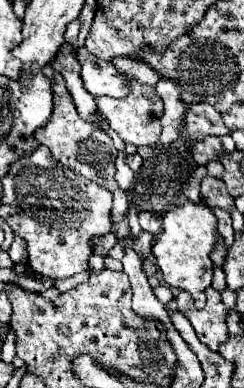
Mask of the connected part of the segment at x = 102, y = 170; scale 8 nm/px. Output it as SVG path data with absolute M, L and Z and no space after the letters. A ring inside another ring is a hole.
M46 64L42 72L52 80L54 112L52 112L50 122L48 122L44 128L36 130L36 134L34 134L36 140L38 140L40 144L48 146L50 152L52 152L52 156L54 156L58 162L62 162L64 166L72 168L74 172L82 174L84 178L88 178L88 180L92 180L92 182L96 182L96 184L100 184L100 186L112 190L112 194L114 194L112 216L114 216L114 220L120 220L120 224L118 224L118 228L114 230L114 234L116 234L116 238L126 238L128 232L130 232L130 230L128 230L128 222L126 222L126 218L124 218L124 216L126 216L126 210L128 210L128 194L122 192L122 188L118 186L118 182L116 182L116 178L114 178L114 172L116 172L116 168L114 168L116 148L114 148L114 144L112 144L112 138L110 138L104 130L100 130L100 128L88 124L86 120L80 120L80 114L76 112L76 108L74 108L74 104L72 104L72 96L68 96L68 90L66 90L66 84L64 84L64 78L60 76L60 72L56 72L50 64Z

